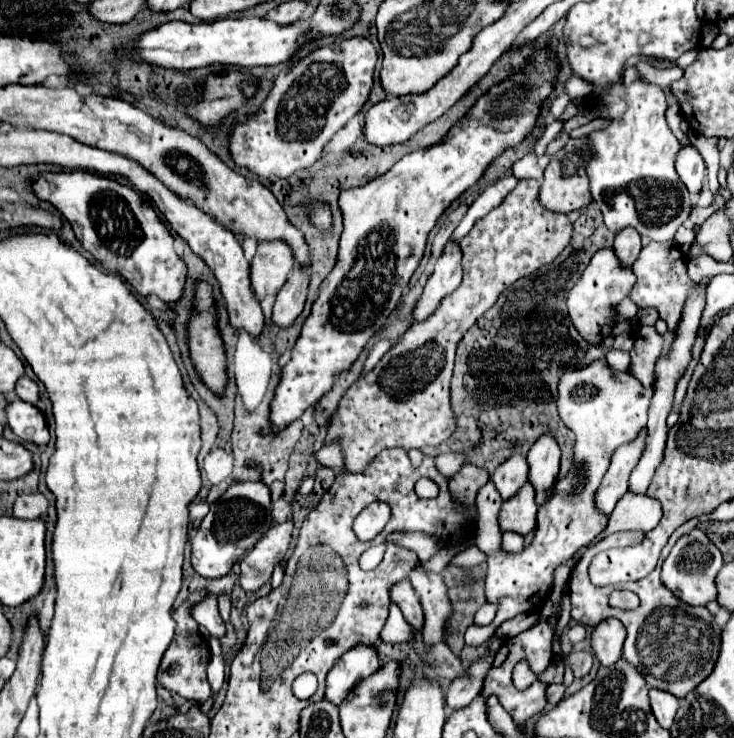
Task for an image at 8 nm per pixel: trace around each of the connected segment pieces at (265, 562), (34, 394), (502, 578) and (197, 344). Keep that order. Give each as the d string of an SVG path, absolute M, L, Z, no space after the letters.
M292 521L274 525L262 541L240 561L240 585L246 591L258 591L270 581L272 571L282 563L292 539Z
M22 377L22 381L18 381L18 385L16 385L16 395L26 403L36 405L40 399L40 391L38 391L36 381L32 381L30 377Z
M596 359L584 367L572 367L562 373L558 381L556 407L564 425L576 435L572 457L574 465L562 479L556 481L552 495L538 509L538 525L534 539L520 553L506 553L502 549L498 511L503 500L498 489L491 480L480 487L476 495L476 545L488 557L486 599L490 603L498 603L498 613L492 625L480 627L473 624L466 629L466 645L478 647L480 643L488 641L502 621L518 613L540 611L550 593L554 569L606 529L608 515L594 509L594 493L602 483L614 449L622 443L632 441L638 431L647 424L653 391L653 387L644 387L630 371L612 371L606 359Z
M206 283L198 285L196 313L188 325L190 337L190 357L196 365L202 381L216 393L224 389L226 383L226 363L224 345L216 331L216 311L212 305L212 287Z

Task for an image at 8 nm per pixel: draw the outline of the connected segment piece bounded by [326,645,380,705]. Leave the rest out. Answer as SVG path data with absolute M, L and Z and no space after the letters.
M356 645L342 659L334 663L326 679L326 699L334 705L340 705L346 699L346 693L354 689L354 685L380 667L378 651L372 645Z

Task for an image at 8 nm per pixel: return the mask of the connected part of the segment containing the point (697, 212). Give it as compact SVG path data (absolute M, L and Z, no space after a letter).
M694 207L692 209L692 213L690 213L690 221L694 223L694 225L702 225L712 213L714 213L716 209L714 207L706 207L706 209L700 209L700 207Z

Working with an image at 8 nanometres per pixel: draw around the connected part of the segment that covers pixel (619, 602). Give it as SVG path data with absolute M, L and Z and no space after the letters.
M614 591L610 595L610 607L618 609L636 609L640 605L640 599L632 591Z

